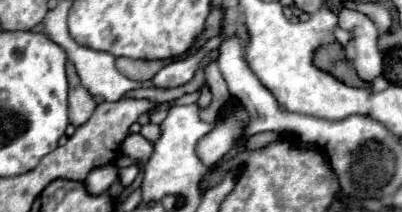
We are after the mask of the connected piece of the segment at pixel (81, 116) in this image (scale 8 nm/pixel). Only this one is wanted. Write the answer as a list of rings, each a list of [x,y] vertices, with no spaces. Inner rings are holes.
[[[72,62],[66,64],[66,74],[68,74],[68,118],[70,124],[77,128],[92,116],[96,100],[82,86]]]

